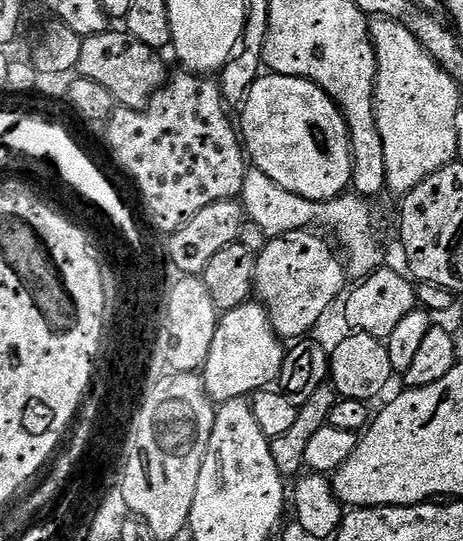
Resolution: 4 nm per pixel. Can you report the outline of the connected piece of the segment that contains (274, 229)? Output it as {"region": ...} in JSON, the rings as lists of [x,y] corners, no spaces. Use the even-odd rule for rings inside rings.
{"region":[[[249,170],[246,174],[242,207],[249,221],[258,226],[269,238],[282,236],[285,232],[299,232],[315,226],[317,229],[329,228],[340,239],[342,247],[348,251],[346,268],[356,278],[363,278],[375,272],[385,263],[384,252],[376,241],[376,232],[372,229],[372,212],[368,209],[369,201],[355,194],[345,194],[335,200],[307,200],[298,194],[290,194],[290,190],[282,190],[266,174]]]}

